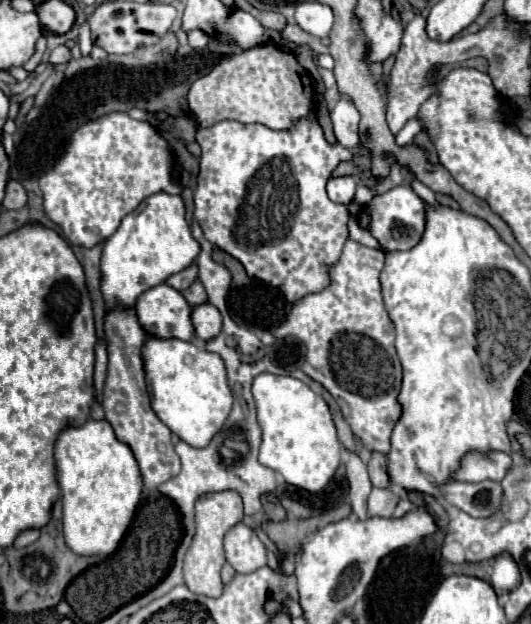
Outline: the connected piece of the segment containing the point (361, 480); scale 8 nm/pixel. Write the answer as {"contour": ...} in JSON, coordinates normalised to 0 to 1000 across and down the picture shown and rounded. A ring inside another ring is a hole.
{"contour":[[[659,728],[655,740],[652,740],[652,756],[655,756],[655,772],[659,772],[655,798],[663,808],[663,824],[674,833],[689,833],[693,830],[689,827],[689,801],[701,785],[689,744],[670,728]]]}

